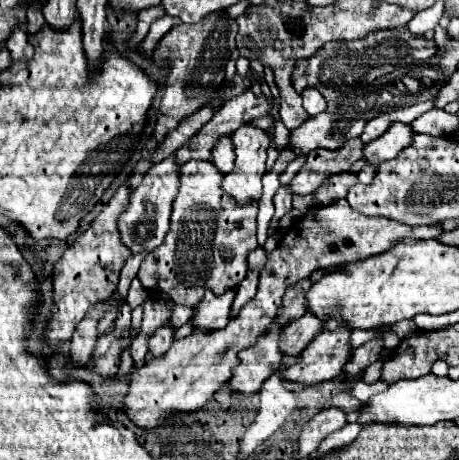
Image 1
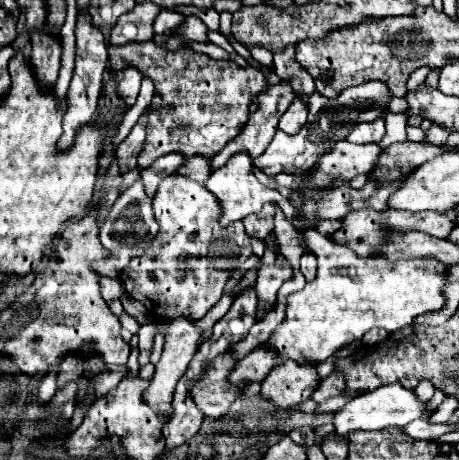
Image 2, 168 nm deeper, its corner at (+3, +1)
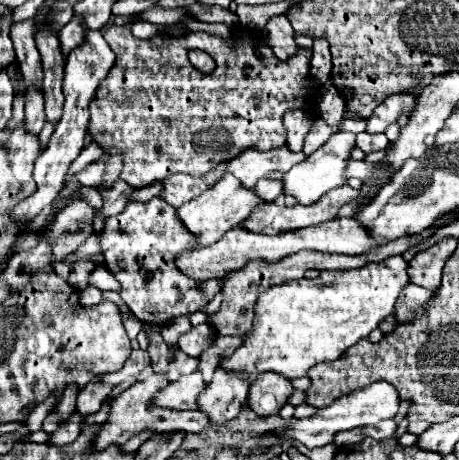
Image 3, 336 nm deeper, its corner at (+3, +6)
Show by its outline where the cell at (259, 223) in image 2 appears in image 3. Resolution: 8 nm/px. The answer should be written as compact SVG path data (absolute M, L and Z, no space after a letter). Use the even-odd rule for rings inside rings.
M336 218L330 222L300 228L300 230L288 232L288 234L280 234L280 236L254 234L254 232L246 232L244 228L238 226L238 228L228 230L224 234L224 238L220 238L220 242L216 242L210 248L188 250L188 252L180 254L180 258L176 258L176 266L180 270L184 270L184 274L188 274L188 278L198 280L198 282L206 282L212 278L222 278L222 274L236 272L252 260L278 262L280 258L292 256L300 250L320 250L320 252L336 252L336 254L356 256L356 254L364 254L376 246L380 246L380 242L376 242L374 236L370 232L366 232L354 218Z

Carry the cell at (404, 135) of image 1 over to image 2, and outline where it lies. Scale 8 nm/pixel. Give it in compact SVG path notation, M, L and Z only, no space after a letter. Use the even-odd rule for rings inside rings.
M338 141L332 151L328 151L316 167L312 167L312 179L304 187L330 187L336 177L352 179L360 173L368 175L378 163L384 149L380 143L354 145L348 141Z

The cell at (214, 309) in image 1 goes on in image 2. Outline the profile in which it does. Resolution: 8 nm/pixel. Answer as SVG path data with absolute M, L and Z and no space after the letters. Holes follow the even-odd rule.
M172 319L170 327L164 331L166 333L166 343L164 343L164 353L160 361L156 363L156 373L152 377L152 385L144 393L144 401L156 409L162 415L172 415L172 395L176 389L178 379L186 373L190 361L194 359L200 343L202 343L202 329L196 327L196 319Z

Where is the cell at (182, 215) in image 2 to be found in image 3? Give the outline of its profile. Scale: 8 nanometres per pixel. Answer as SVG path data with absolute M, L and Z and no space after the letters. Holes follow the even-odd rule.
M152 198L148 202L128 202L120 214L106 218L106 224L100 232L106 268L122 286L122 302L140 322L162 326L176 316L192 314L206 306L204 294L198 290L200 284L190 280L174 266L176 254L188 250L192 244L196 244L196 236L182 226L176 216L176 208L172 208L162 198ZM114 232L121 232L121 238L108 238L108 234Z

